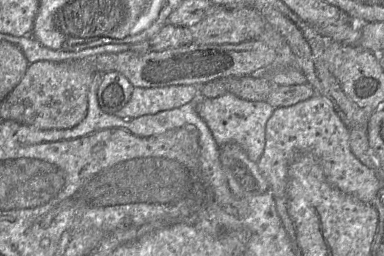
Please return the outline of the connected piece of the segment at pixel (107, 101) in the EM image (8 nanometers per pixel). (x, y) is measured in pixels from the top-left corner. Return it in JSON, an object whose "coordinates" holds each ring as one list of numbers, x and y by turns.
{"coordinates":[[105,72,97,89,100,108,105,113,115,115,130,100,133,89,128,78,120,72]]}

